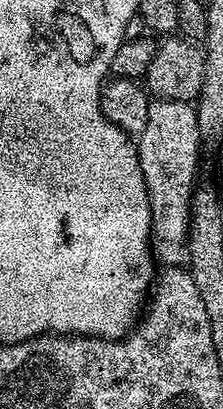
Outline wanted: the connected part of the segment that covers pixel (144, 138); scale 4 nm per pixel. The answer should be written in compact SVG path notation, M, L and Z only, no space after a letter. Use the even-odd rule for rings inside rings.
M152 99L145 130L137 136L137 147L141 174L145 178L145 186L151 199L151 226L154 235L171 244L178 240L179 243L186 241L191 226L191 195L195 193L197 183L195 167L199 164L199 148L201 149L199 123L194 107L185 100Z

